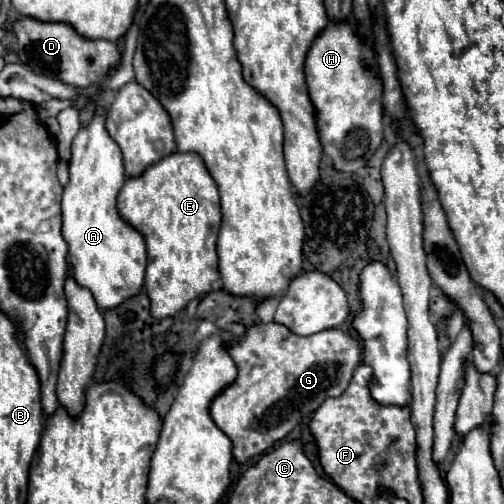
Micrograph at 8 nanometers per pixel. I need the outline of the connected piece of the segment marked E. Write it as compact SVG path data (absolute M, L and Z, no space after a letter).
M171 152L143 174L127 178L117 196L117 208L123 220L135 226L147 240L145 292L155 318L175 316L193 298L211 292L211 286L219 280L215 242L221 210L217 184L199 154Z

